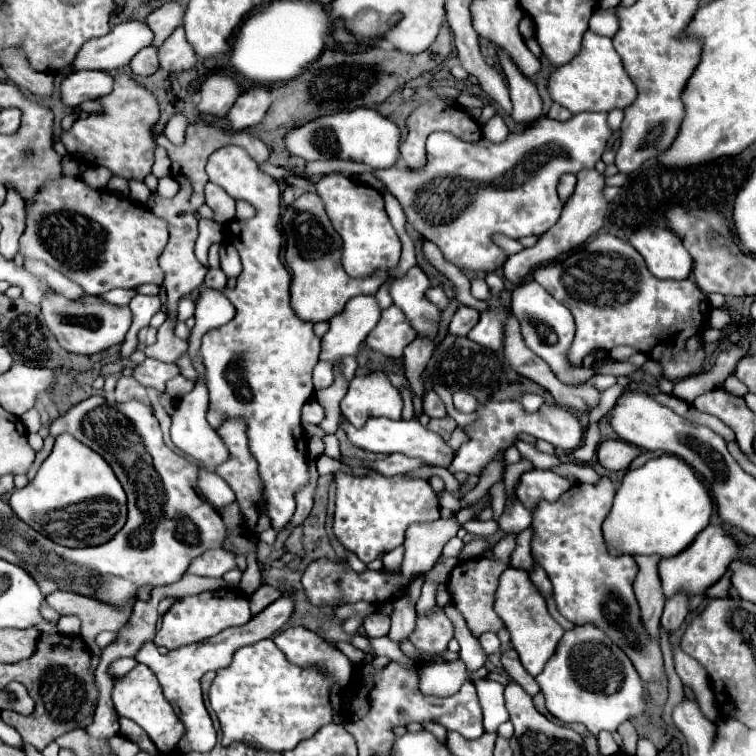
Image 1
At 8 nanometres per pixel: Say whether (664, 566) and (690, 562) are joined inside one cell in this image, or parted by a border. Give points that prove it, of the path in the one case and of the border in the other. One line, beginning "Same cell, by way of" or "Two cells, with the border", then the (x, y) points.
Same cell, by way of (682, 570)

